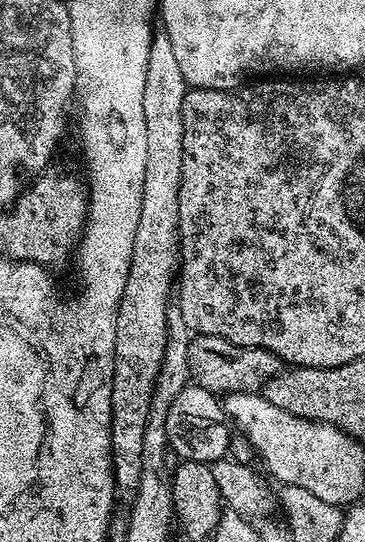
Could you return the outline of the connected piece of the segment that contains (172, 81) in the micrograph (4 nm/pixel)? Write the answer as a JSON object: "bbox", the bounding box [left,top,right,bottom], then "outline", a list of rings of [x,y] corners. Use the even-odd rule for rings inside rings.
{"bbox":[112,34,188,491],"outline":[[[161,34],[158,39],[146,81],[146,142],[145,174],[143,176],[142,215],[134,235],[134,251],[128,268],[126,287],[118,307],[116,324],[119,326],[119,353],[116,354],[113,371],[112,393],[112,473],[116,477],[117,490],[135,491],[142,475],[142,435],[146,435],[146,423],[150,415],[150,403],[156,390],[158,371],[166,351],[168,338],[168,296],[174,293],[174,278],[178,273],[180,256],[180,228],[178,227],[178,191],[182,167],[182,99],[188,90],[182,71],[175,60],[168,37]]]}

